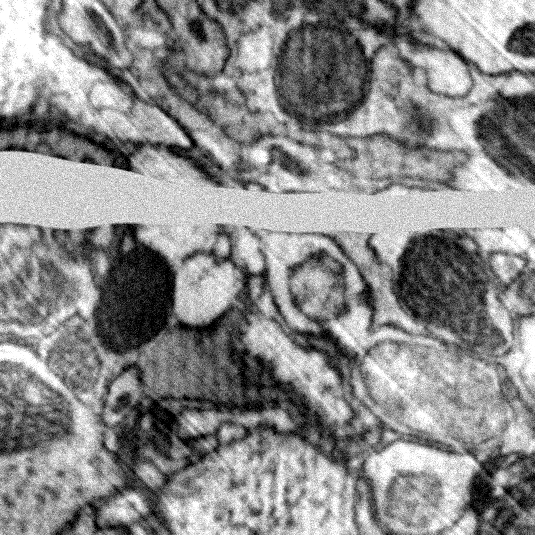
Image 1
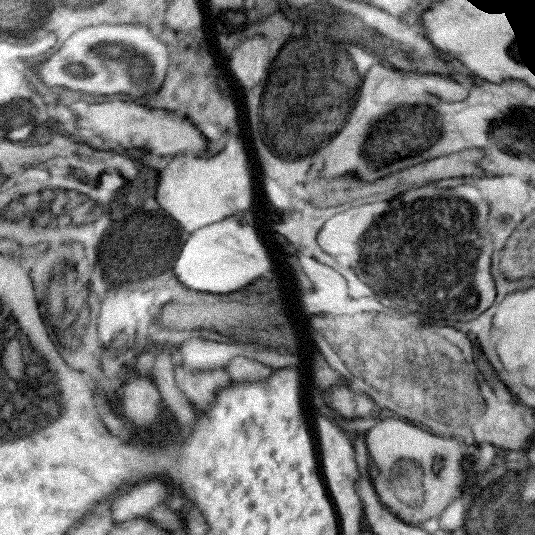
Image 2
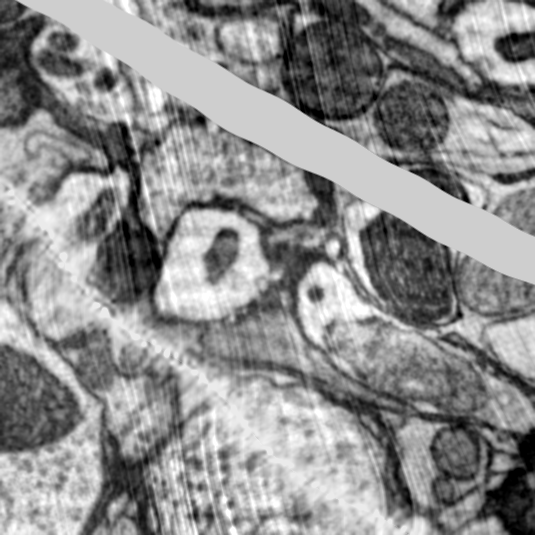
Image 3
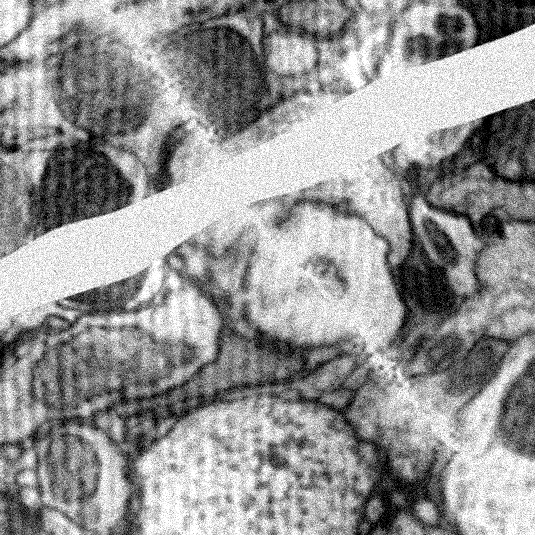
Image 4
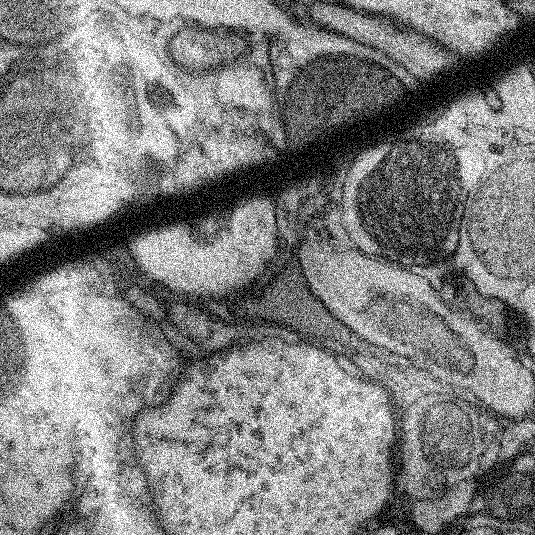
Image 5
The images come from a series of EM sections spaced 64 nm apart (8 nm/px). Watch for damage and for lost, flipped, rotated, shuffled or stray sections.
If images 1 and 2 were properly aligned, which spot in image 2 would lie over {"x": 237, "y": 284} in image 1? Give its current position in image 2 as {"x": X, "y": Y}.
{"x": 254, "y": 257}

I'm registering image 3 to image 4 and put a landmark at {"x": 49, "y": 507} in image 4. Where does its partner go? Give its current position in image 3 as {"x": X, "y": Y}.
{"x": 486, "y": 486}

